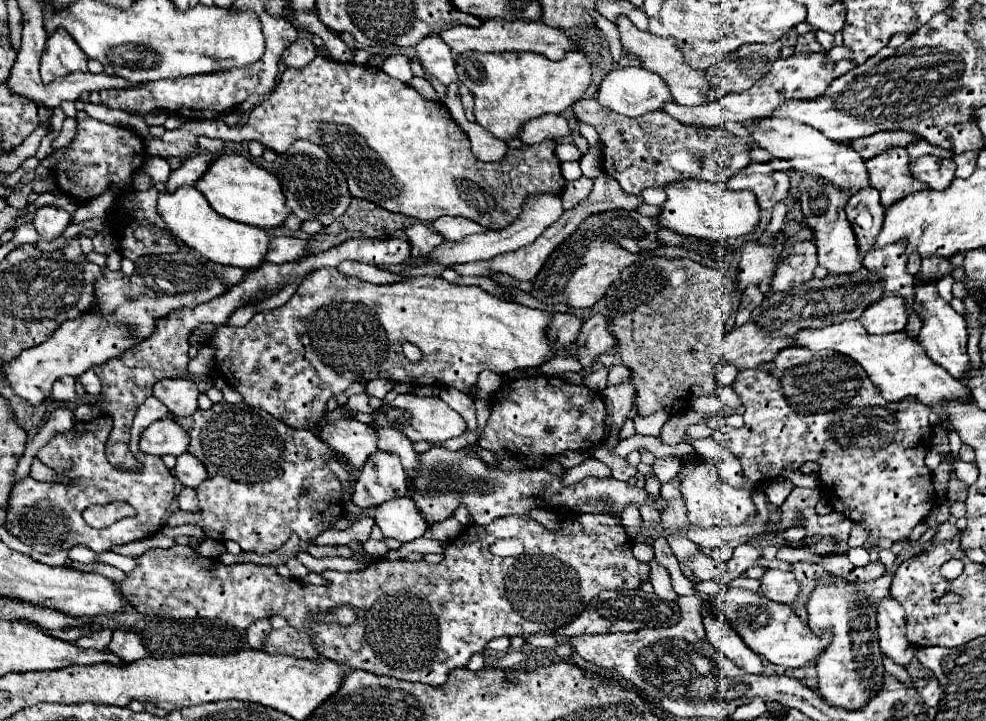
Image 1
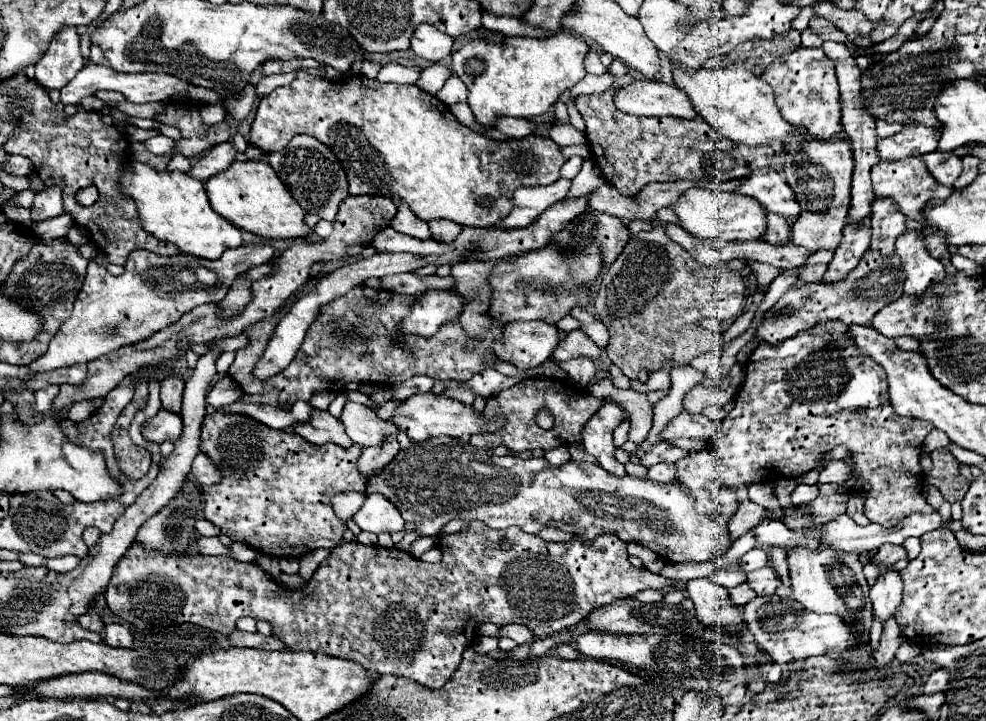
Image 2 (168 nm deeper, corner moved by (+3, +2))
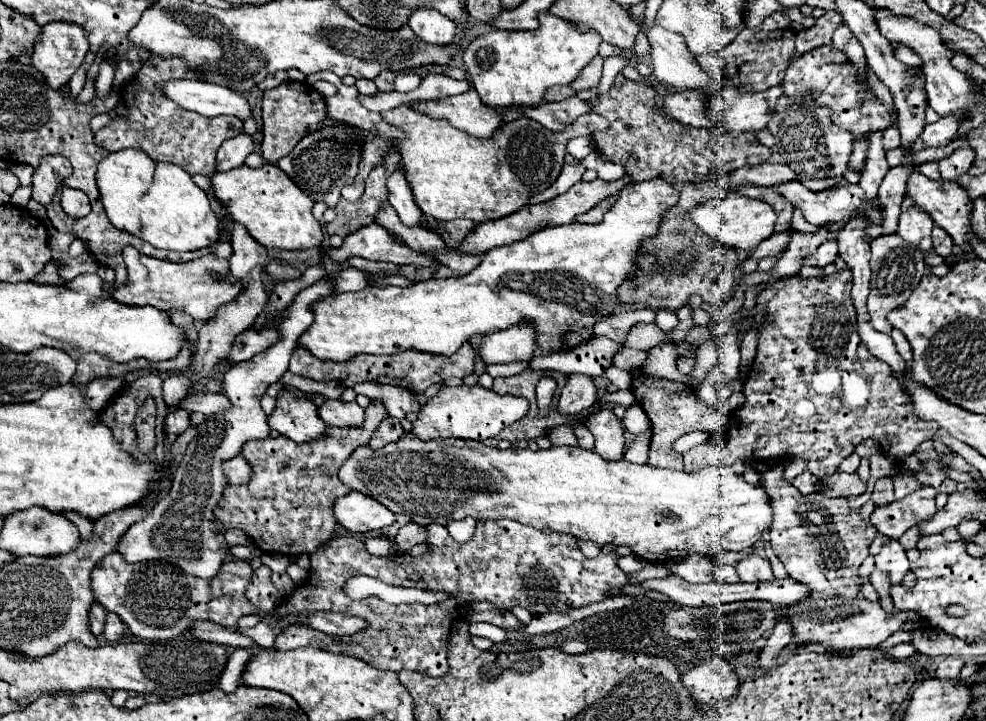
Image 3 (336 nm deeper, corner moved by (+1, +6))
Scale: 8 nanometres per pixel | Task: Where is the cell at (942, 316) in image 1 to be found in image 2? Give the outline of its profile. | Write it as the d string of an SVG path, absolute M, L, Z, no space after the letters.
M905 230L905 234L897 238L895 252L901 258L901 266L907 276L903 294L921 298L929 288L935 286L935 282L945 280L945 266L925 250L923 238L919 238L915 230Z

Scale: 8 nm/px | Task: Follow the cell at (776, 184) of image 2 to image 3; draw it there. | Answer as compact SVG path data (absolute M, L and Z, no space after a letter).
M845 178L843 182L837 182L833 188L823 192L813 192L801 182L785 182L775 186L775 190L783 194L793 206L797 206L803 212L807 222L817 226L829 224L829 222L847 222L847 218L853 218L855 214L867 214L867 218L871 218L871 224L879 222L879 200L871 198L871 202L867 202L867 196L863 194L863 190L857 184L849 184Z

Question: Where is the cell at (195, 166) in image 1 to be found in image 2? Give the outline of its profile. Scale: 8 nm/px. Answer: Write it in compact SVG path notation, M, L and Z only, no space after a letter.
M229 142L217 144L211 150L207 150L207 154L199 156L187 174L191 178L197 178L197 180L205 182L209 176L225 170L235 160L235 154L237 152L235 152L233 144L229 144Z

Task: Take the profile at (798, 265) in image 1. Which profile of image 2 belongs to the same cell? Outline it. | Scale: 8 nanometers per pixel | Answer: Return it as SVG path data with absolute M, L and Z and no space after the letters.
M768 212L766 241L772 245L786 245L790 242L790 225L786 218Z

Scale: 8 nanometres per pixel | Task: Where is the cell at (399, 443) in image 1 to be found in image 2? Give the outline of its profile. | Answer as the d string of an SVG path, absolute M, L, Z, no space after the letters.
M347 402L339 418L345 424L347 436L359 446L379 446L389 436L397 436L393 422L379 420L375 412L365 408L363 404Z

